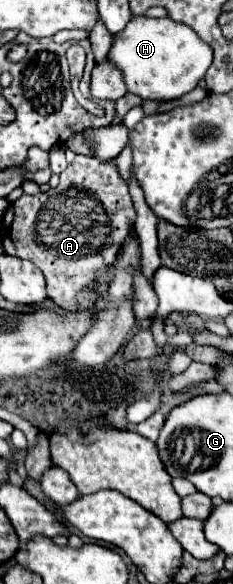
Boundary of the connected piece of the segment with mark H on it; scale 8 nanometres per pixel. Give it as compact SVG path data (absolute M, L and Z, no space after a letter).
M134 17L120 35L114 35L108 57L124 73L128 91L144 101L172 101L190 93L212 65L210 45L188 25L176 23L170 17Z

